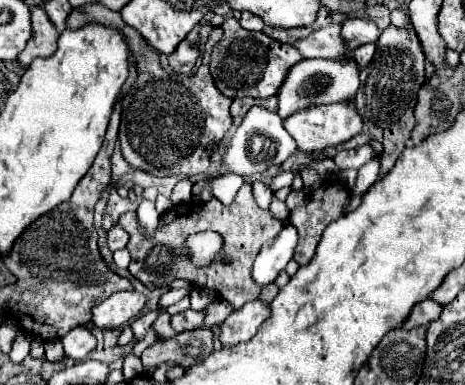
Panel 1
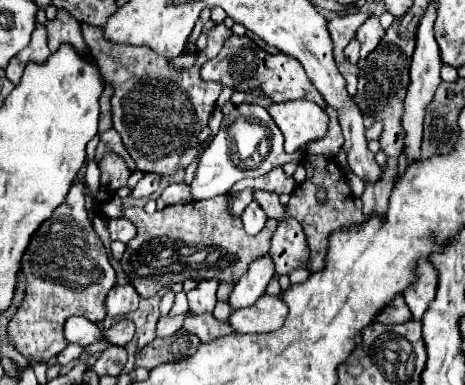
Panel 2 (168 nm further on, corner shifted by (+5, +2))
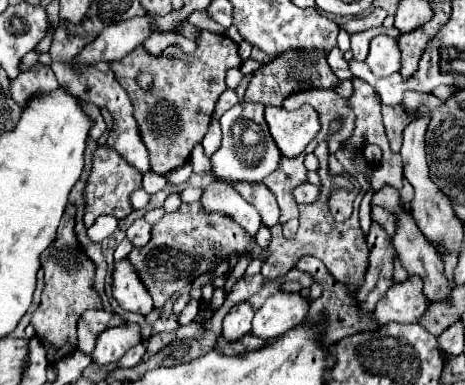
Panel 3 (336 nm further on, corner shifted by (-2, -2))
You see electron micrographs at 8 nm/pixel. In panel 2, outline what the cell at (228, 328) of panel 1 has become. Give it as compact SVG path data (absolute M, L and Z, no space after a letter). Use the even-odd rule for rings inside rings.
M260 296L254 306L238 310L228 318L234 332L260 334L278 330L288 316L288 306L280 296Z

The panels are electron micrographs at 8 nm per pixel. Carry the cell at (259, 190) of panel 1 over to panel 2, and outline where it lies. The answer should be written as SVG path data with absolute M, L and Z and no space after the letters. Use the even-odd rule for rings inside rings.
M250 202L250 204L248 204L248 208L246 208L246 210L244 210L244 214L242 214L244 228L246 228L246 232L248 232L250 236L258 234L258 232L264 228L266 220L268 220L268 216L264 214L264 210L262 210L256 202Z

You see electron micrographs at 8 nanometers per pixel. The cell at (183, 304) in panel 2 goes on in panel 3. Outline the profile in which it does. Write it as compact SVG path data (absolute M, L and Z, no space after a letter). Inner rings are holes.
M191 298L191 300L189 300L189 304L185 306L185 310L179 314L179 324L183 326L183 324L191 322L191 320L197 316L197 312L199 312L199 302Z

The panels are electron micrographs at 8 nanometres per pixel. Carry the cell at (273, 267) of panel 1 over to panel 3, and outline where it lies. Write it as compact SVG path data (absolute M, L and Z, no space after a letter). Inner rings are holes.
M245 300L231 308L231 312L223 320L223 338L225 340L239 340L243 334L251 330L253 320L253 306Z

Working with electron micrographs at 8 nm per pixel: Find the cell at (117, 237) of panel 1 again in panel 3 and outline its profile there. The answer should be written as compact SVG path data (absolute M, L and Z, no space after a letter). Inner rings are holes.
M137 218L127 228L127 238L133 242L133 246L145 246L151 238L151 224L147 224L143 218Z

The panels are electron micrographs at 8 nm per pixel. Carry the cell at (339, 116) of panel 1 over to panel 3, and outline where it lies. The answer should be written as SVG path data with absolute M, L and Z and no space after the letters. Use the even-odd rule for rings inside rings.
M267 106L265 120L281 154L287 158L299 156L321 130L321 122L313 106L301 106L293 112L287 112L285 108Z

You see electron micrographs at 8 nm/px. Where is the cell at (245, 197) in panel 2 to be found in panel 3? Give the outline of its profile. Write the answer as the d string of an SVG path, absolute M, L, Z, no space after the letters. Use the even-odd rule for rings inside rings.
M211 182L203 191L201 206L205 212L221 212L239 222L247 232L257 234L261 226L259 212L239 194L233 190L233 186L223 182Z

